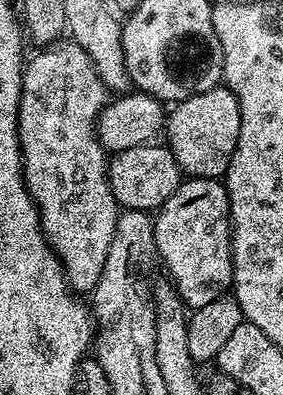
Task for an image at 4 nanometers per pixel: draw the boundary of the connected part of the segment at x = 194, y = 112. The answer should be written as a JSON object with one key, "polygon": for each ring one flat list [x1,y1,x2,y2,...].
{"polygon":[[226,85,174,104,165,119,166,146,170,147,180,172,192,179,222,180,229,169,229,161,233,161,233,149,237,149,240,133,239,102]]}

